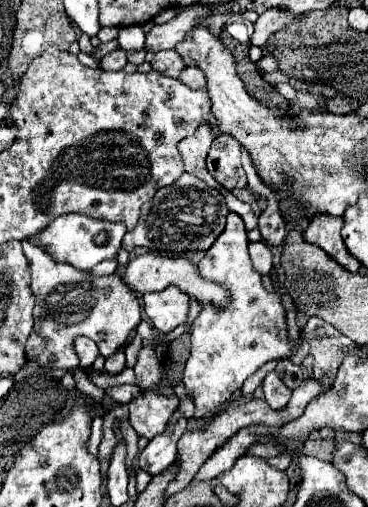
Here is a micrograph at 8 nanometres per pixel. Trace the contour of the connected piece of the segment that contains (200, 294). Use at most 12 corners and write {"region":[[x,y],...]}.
{"region":[[141,254],[123,280],[141,294],[173,284],[201,306],[223,310],[225,286],[185,258]]}

